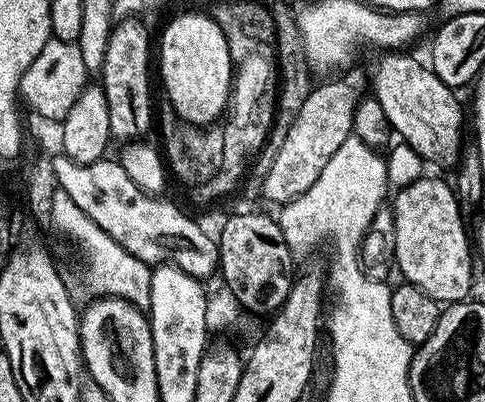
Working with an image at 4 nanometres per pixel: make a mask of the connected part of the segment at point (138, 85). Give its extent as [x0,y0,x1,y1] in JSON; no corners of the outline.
[100,19,150,142]

